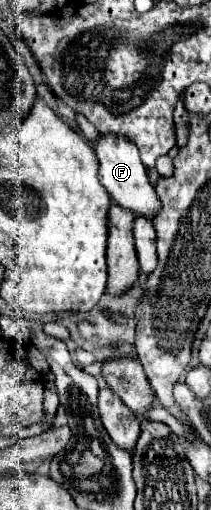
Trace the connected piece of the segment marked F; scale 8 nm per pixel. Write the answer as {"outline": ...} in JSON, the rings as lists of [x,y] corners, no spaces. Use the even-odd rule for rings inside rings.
{"outline":[[[100,133],[98,139],[92,143],[92,149],[94,149],[94,153],[98,157],[98,165],[100,165],[98,179],[106,187],[106,191],[110,193],[114,203],[122,205],[124,209],[130,209],[136,215],[146,215],[146,217],[150,217],[152,213],[158,211],[160,201],[156,197],[154,187],[148,181],[146,167],[142,165],[140,155],[138,155],[138,147],[130,139],[126,139],[124,135]]]}

